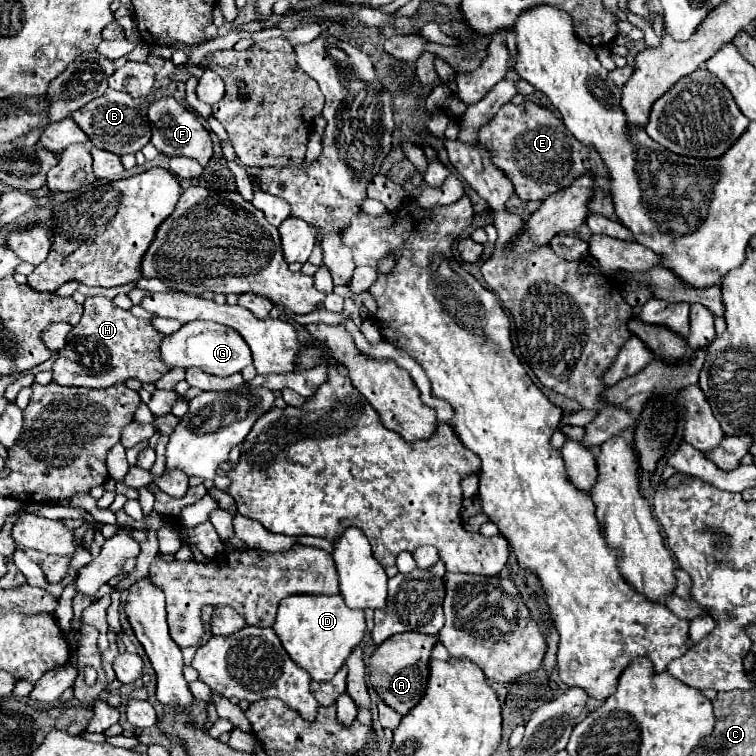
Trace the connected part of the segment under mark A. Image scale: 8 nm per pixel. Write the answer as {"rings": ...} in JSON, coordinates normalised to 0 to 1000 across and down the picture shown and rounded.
{"rings":[[[528,837],[504,851],[491,866],[488,877],[488,901],[499,919],[520,935],[528,946],[538,946],[560,922],[567,896],[567,872],[570,858],[578,851],[578,843],[560,837]]]}

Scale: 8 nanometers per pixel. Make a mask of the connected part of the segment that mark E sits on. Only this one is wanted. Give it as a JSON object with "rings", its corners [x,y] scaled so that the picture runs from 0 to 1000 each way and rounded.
{"rings":[[[692,134],[689,139],[668,136],[660,149],[634,171],[631,192],[642,194],[649,205],[649,213],[668,226],[668,231],[681,245],[687,263],[697,266],[721,266],[737,250],[753,247],[755,239],[774,229],[784,226],[790,231],[790,253],[779,269],[784,282],[798,282],[800,287],[819,292],[811,276],[808,261],[808,237],[803,234],[803,221],[792,200],[782,192],[771,192],[761,179],[750,173],[745,160],[734,155],[724,142],[713,142],[705,134]]]}

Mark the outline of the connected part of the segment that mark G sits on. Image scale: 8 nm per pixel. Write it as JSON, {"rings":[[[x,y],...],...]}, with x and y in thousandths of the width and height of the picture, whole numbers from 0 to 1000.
{"rings":[[[258,425],[258,427],[242,430],[237,438],[226,440],[226,443],[216,446],[213,478],[221,485],[242,485],[242,488],[261,485],[279,496],[300,499],[300,496],[316,493],[319,488],[332,483],[335,472],[332,472],[327,454],[321,451],[321,446],[313,438],[303,435],[300,430],[290,430],[284,425]]]}

